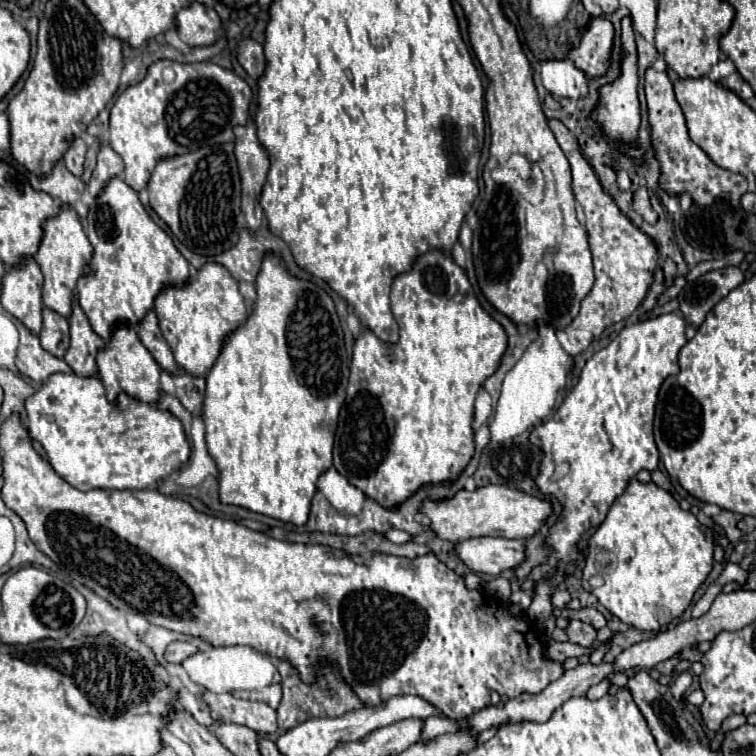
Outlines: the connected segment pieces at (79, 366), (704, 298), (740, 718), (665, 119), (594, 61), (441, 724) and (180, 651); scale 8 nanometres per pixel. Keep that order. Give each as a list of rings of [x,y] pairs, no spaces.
[[[73,295],[73,311],[69,315],[71,327],[71,343],[65,353],[65,363],[81,377],[95,375],[97,363],[95,355],[105,345],[105,341],[91,329],[91,323],[83,309],[77,305],[77,297]]]
[[[723,267],[701,275],[697,281],[687,283],[679,295],[679,311],[687,325],[699,327],[705,321],[705,315],[719,303],[731,289],[743,283],[743,273],[739,267]]]
[[[731,715],[731,717],[727,717],[725,721],[723,721],[723,725],[721,725],[721,729],[717,731],[717,735],[715,735],[715,739],[711,741],[711,745],[713,743],[717,743],[719,745],[719,737],[723,735],[723,733],[727,733],[727,731],[733,731],[733,729],[737,729],[737,727],[741,727],[745,723],[745,715]]]
[[[649,67],[645,71],[645,95],[649,97],[649,123],[651,123],[651,141],[655,147],[655,155],[661,163],[661,187],[671,195],[689,193],[693,203],[699,207],[709,207],[717,197],[727,199],[731,205],[741,207],[739,199],[747,191],[747,179],[743,175],[735,175],[727,169],[715,165],[707,153],[695,145],[689,137],[683,111],[675,99],[673,83],[665,71],[655,71]]]
[[[593,17],[581,35],[577,47],[569,51],[569,59],[583,73],[597,77],[607,71],[607,57],[613,47],[613,25],[603,17]]]
[[[429,717],[425,719],[425,727],[423,727],[423,741],[429,741],[437,735],[443,735],[443,733],[453,733],[461,729],[459,723],[447,719],[447,717]]]
[[[175,641],[175,643],[171,643],[171,645],[167,647],[167,651],[165,651],[165,659],[167,659],[169,663],[181,663],[181,661],[185,661],[187,657],[195,655],[197,651],[199,651],[199,649],[197,649],[193,643]]]

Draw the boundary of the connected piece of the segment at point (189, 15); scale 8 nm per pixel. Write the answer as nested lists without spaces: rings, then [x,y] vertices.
[[[191,1],[189,7],[181,9],[175,15],[177,21],[177,35],[183,43],[189,47],[203,47],[217,41],[217,37],[223,33],[221,19],[217,17],[213,7],[205,7],[197,1]]]

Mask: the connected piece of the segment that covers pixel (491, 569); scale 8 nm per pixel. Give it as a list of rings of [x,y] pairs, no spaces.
[[[477,537],[459,541],[453,553],[465,567],[483,575],[499,575],[517,567],[525,559],[525,545],[521,539]]]

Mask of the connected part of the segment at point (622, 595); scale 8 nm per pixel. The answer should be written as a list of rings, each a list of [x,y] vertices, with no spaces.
[[[631,479],[625,493],[615,499],[605,521],[589,537],[589,551],[583,569],[583,587],[591,575],[603,577],[603,587],[589,589],[599,603],[623,623],[643,631],[661,631],[675,621],[691,603],[693,593],[701,587],[713,569],[713,531],[697,521],[691,511],[683,511],[679,503],[661,487]]]

